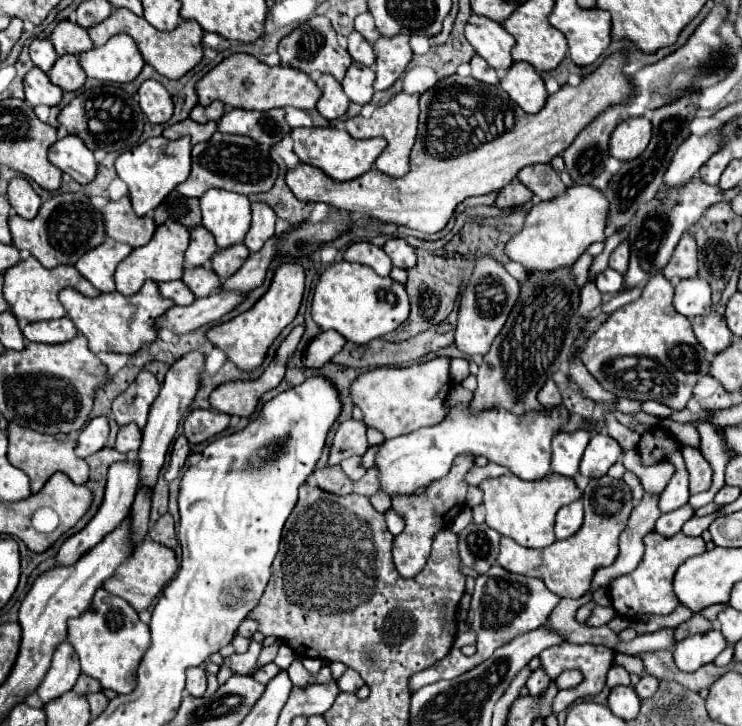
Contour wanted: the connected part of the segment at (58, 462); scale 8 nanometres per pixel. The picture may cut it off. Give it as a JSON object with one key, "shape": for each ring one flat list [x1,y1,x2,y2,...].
{"shape":[[13,422,9,424,7,436,9,436,9,462,13,466,21,468,29,476,33,492,39,492,55,472,65,472,75,484,87,482,89,468,87,468,87,462,83,458,75,456,75,444,77,444,75,438,71,438,67,434,57,434,57,436,41,434,41,432,35,432,31,428,21,428]]}

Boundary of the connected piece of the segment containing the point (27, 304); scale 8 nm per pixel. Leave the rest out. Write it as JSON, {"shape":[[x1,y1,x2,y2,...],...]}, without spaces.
{"shape":[[33,256,29,260,23,260,19,264,15,264,13,268,9,268,5,272,5,286,3,286,3,296,7,300,7,304,11,306,11,312,17,316,19,322,37,322,37,320,53,320,53,318,63,318,67,312,59,302,59,292,63,288,75,288,77,292,95,298,101,292,83,276,79,276,77,268,73,266,57,266,53,270,47,270,39,264,39,260,35,260]]}

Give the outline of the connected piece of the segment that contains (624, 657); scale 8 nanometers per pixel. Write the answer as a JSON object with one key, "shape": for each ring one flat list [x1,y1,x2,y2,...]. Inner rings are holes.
{"shape":[[617,654,613,664,617,666,623,666,629,674,643,674,643,662,637,658,637,656,629,656,629,654]]}

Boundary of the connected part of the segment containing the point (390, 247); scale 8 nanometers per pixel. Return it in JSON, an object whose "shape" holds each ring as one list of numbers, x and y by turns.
{"shape":[[391,238,387,240,387,244,383,246,385,252,389,254,389,258,393,260,393,264,397,268,403,268,403,270,409,270,417,264,417,256,415,256,415,248,411,248,405,240,401,238]]}

